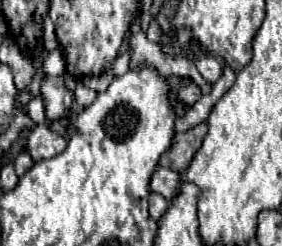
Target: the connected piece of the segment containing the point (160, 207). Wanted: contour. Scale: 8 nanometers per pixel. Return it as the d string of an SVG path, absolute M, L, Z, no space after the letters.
M150 193L150 217L154 219L154 221L158 221L158 219L162 219L162 215L166 213L166 209L168 209L168 201L162 197L162 195L158 195L158 193Z

